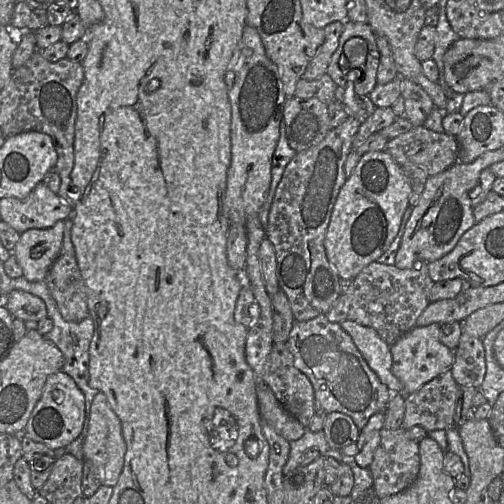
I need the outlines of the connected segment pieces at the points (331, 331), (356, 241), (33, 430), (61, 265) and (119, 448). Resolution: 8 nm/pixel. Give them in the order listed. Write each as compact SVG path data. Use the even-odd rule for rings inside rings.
M319 315L308 321L294 321L286 344L293 355L294 366L308 377L313 386L315 411L322 409L327 414L346 414L353 419L359 430L367 425L372 415L386 411L392 393L369 367L351 336L339 323L330 322L326 315Z
M385 151L363 154L351 176L342 186L325 234L326 256L341 279L353 280L366 266L376 262L397 236L402 217L409 206L411 187L401 166Z
M60 370L48 376L42 394L28 419L24 434L36 442L45 444L52 450L61 449L81 434L85 418L84 393L71 376ZM55 389L64 393L64 399L61 403L57 403L53 398Z
M59 254L45 280L51 296L66 321L79 322L90 316L86 285L76 255Z
M99 391L91 402L88 415L88 429L83 440L84 459L91 460L98 467L102 484L113 487L123 469L125 452L120 419L109 406L105 394Z

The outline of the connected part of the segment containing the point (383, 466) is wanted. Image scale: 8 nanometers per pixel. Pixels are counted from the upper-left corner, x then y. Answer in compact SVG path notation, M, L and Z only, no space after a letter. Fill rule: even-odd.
M382 428L380 443L377 446L373 461L369 466L373 479L374 494L378 499L398 494L407 489L416 480L420 469L418 442L407 436L407 430L387 430Z

